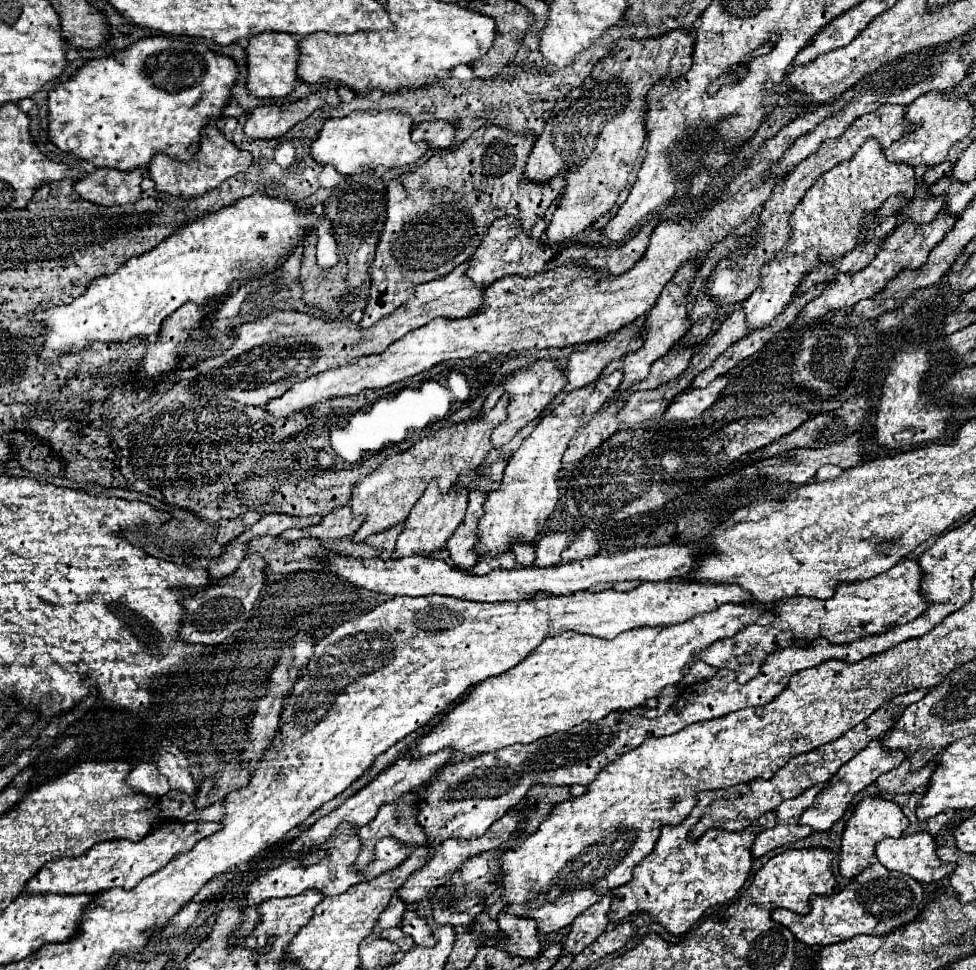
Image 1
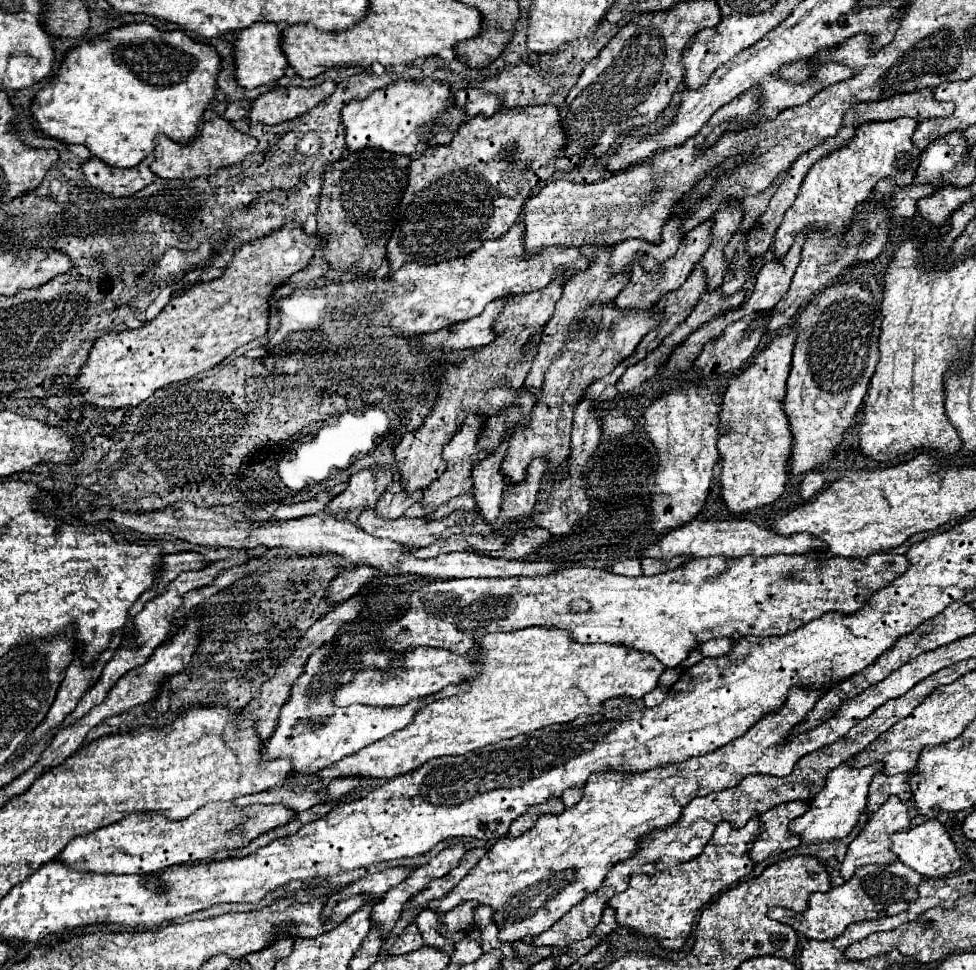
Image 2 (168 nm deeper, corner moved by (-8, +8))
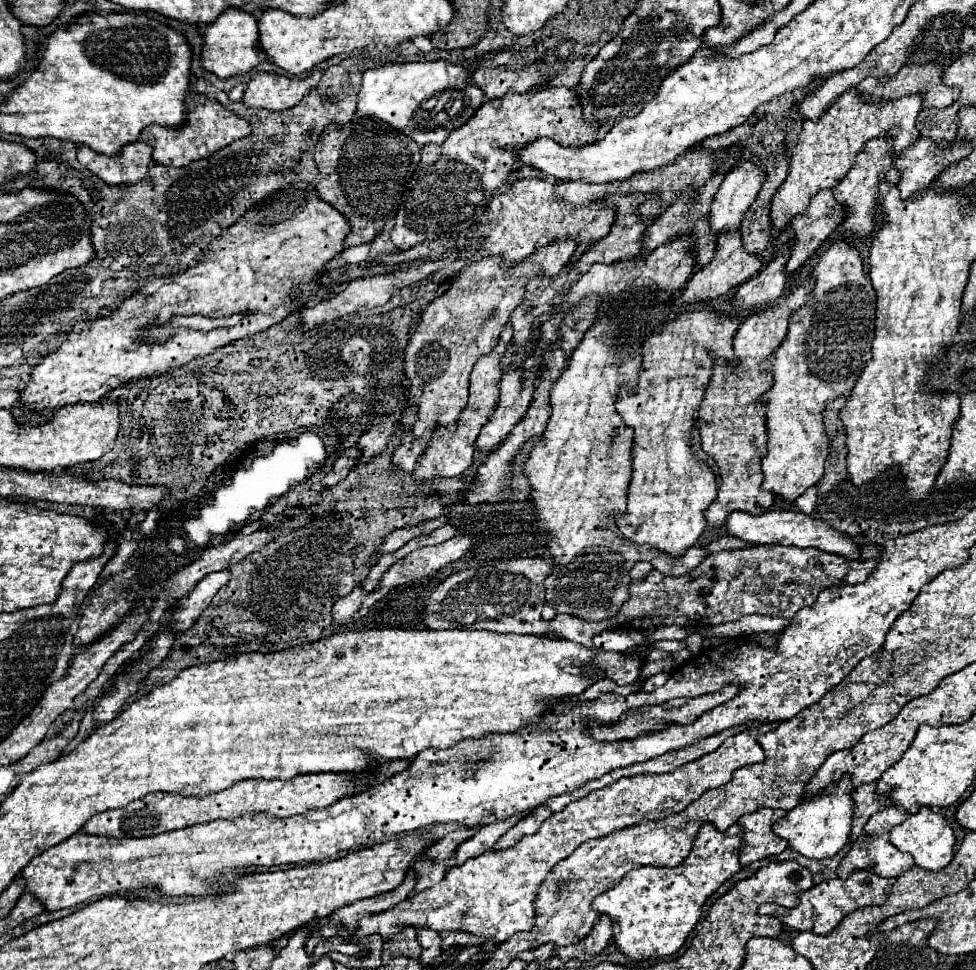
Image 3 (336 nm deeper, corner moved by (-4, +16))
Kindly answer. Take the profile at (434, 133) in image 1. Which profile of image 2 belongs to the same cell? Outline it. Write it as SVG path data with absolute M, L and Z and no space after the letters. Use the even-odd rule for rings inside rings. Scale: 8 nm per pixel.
M462 90L456 94L456 100L458 106L466 110L466 118L474 118L480 112L484 118L488 118L498 112L498 98L482 90Z

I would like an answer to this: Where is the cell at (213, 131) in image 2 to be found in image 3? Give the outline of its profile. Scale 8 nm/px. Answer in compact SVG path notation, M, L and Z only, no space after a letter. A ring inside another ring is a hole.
M190 92L185 103L191 101L194 102L186 108L188 120L182 126L178 126L178 128L162 128L162 126L150 124L150 126L146 126L142 130L140 140L154 148L154 154L152 154L154 162L164 164L164 166L186 166L186 164L190 164L194 160L200 160L200 158L206 158L206 156L214 154L218 148L224 148L224 146L232 144L234 140L244 138L244 136L250 134L250 130L252 130L250 124L244 118L230 112L218 100L210 100L204 94Z

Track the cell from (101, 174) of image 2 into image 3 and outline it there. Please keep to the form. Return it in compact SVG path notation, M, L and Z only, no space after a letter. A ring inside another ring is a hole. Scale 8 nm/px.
M130 142L118 154L104 156L88 146L78 148L78 162L110 186L134 184L146 176L152 162L152 148L144 142Z

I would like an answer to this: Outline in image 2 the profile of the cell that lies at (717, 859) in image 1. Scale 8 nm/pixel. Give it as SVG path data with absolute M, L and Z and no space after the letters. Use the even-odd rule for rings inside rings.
M748 820L742 830L736 830L730 824L718 824L712 840L704 852L684 864L654 872L654 874L632 874L628 888L608 900L608 906L616 910L616 922L638 934L654 936L664 948L680 950L686 938L692 932L694 916L714 898L718 892L730 888L740 878L748 876L754 868L752 858L748 856L752 844L758 840L760 820Z

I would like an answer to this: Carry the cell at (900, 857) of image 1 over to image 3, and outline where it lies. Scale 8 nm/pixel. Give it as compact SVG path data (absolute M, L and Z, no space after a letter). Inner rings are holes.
M922 806L918 814L912 814L902 824L894 826L890 830L890 840L898 850L912 854L916 864L924 870L942 870L942 868L946 868L952 860L954 844L956 844L956 838L954 838L954 832L952 832L950 824L944 820L942 814L936 814L928 806Z

